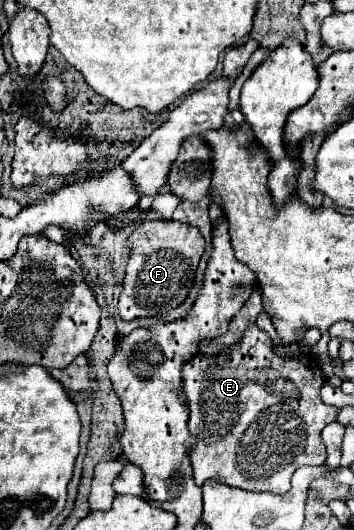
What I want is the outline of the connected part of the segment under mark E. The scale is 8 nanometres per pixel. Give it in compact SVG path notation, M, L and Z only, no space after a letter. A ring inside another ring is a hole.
M250 325L242 335L240 341L236 341L236 345L228 347L224 353L214 353L214 355L206 355L206 353L198 353L194 355L184 367L182 367L182 387L184 387L184 395L186 395L186 403L190 409L190 433L196 439L196 443L190 449L190 463L194 469L194 481L196 485L202 485L206 479L216 479L220 483L226 485L234 485L234 487L242 487L246 491L264 491L264 493L276 493L276 495L284 495L290 489L290 477L292 473L302 467L302 465L322 465L326 461L326 453L324 453L324 441L320 437L322 429L336 421L336 413L338 409L332 405L322 403L320 399L320 387L324 385L324 375L316 363L316 359L312 355L302 355L300 359L286 359L286 357L278 357L272 351L272 339L266 331L258 329L256 325Z

